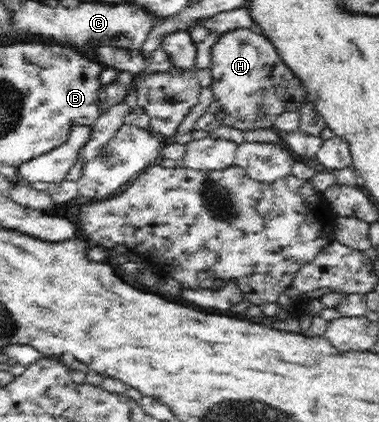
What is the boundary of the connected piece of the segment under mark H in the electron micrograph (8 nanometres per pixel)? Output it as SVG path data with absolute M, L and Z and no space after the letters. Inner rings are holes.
M235 30L223 34L212 48L212 64L209 67L213 76L211 89L215 104L209 108L209 114L199 118L194 130L213 130L220 126L229 126L242 131L273 129L274 121L285 112L299 111L300 107L309 100L304 81L296 75L291 67L283 60L279 47L273 39L261 32Z

